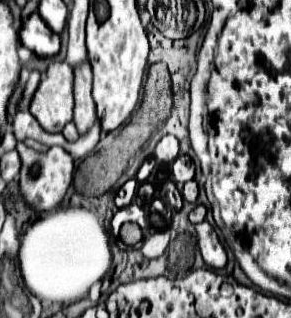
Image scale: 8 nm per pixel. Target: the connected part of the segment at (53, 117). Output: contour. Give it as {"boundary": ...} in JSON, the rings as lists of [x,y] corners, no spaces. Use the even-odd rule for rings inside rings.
{"boundary":[[[50,62],[46,76],[32,98],[30,114],[40,122],[46,132],[62,132],[72,120],[72,66],[66,62]]]}

